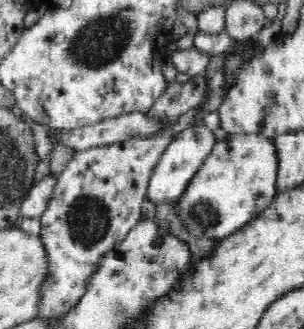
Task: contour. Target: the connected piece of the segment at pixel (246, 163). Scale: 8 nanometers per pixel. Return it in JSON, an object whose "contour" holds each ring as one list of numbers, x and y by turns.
{"contour":[[229,134,228,138,216,144,213,152,204,160,203,166,190,180,186,192,179,198,179,216,188,231,196,236,216,239,218,242,227,235,234,234,244,225,255,220,260,212,269,208,278,192,278,154,275,138,264,134]]}

